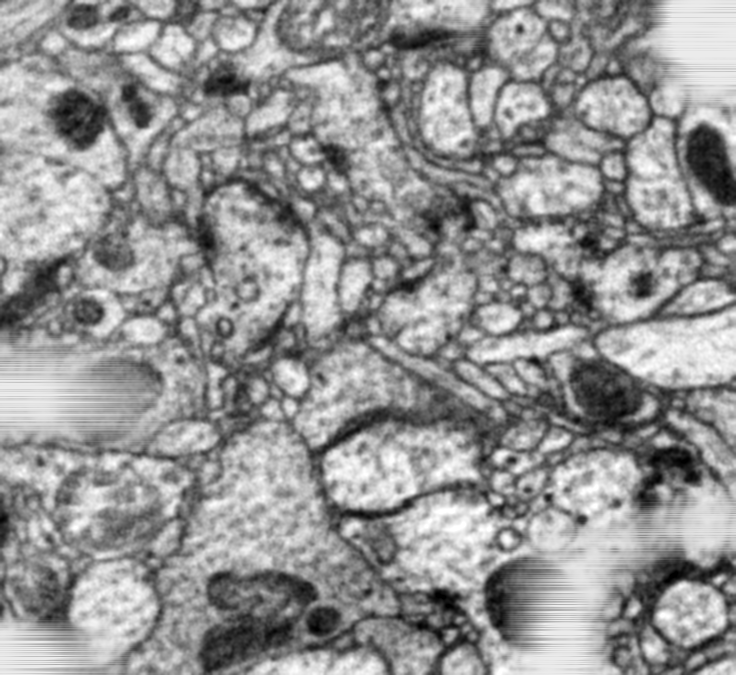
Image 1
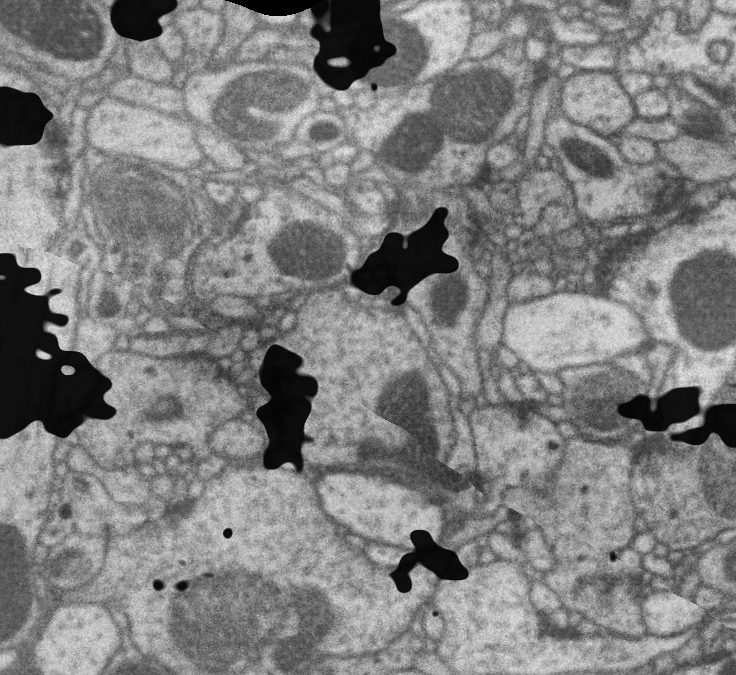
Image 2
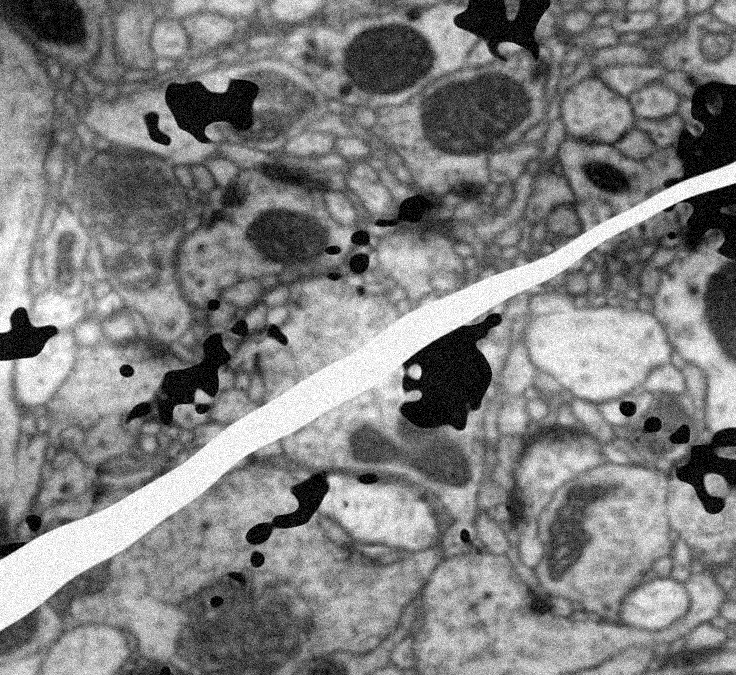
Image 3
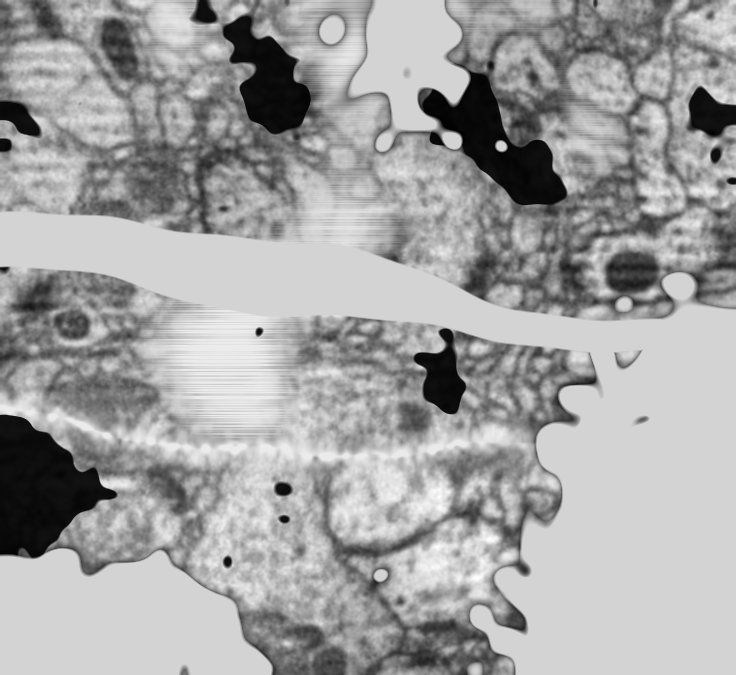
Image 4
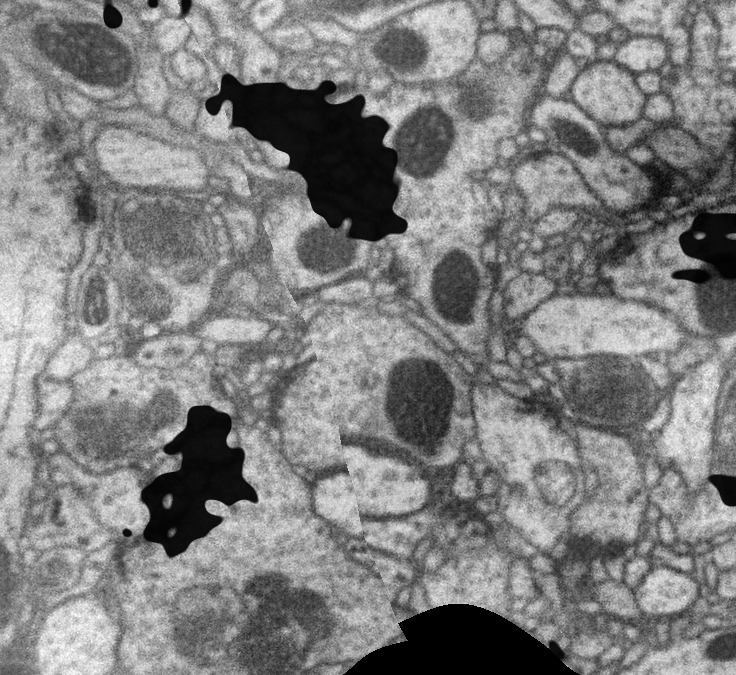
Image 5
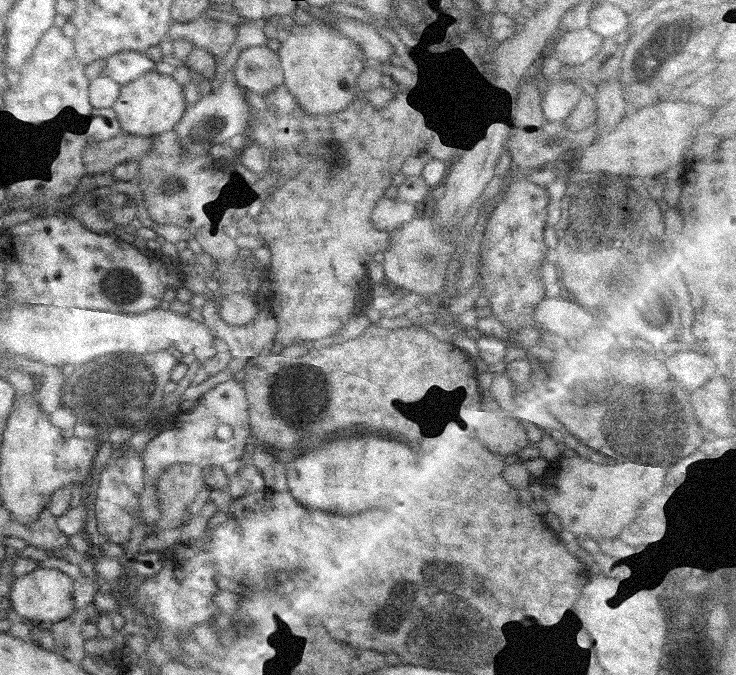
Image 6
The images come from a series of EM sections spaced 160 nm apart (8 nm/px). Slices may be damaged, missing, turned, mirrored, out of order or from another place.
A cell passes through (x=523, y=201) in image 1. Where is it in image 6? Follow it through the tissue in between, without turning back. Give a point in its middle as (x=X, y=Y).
(x=191, y=192)

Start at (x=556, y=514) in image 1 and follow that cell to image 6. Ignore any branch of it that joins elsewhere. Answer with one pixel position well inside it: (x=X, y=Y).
(x=188, y=438)

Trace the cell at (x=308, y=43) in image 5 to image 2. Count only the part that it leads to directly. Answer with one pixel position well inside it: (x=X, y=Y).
(x=258, y=47)

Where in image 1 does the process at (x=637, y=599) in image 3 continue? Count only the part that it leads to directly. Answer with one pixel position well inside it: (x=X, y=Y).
(x=691, y=613)

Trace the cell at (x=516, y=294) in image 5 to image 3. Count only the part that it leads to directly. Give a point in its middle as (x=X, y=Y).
(x=554, y=305)

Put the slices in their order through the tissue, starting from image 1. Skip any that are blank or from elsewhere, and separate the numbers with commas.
1, 4, 6, 5, 2, 3

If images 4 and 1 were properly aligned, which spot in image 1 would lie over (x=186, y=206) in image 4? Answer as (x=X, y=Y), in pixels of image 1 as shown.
(x=193, y=241)

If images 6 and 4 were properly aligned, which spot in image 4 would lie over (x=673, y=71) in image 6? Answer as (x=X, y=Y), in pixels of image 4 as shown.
(x=82, y=33)

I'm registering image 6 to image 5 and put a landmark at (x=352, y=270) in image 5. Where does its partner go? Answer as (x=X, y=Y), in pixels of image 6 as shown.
(x=404, y=282)

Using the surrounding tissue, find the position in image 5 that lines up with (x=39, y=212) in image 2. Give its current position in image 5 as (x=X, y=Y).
(x=62, y=236)

